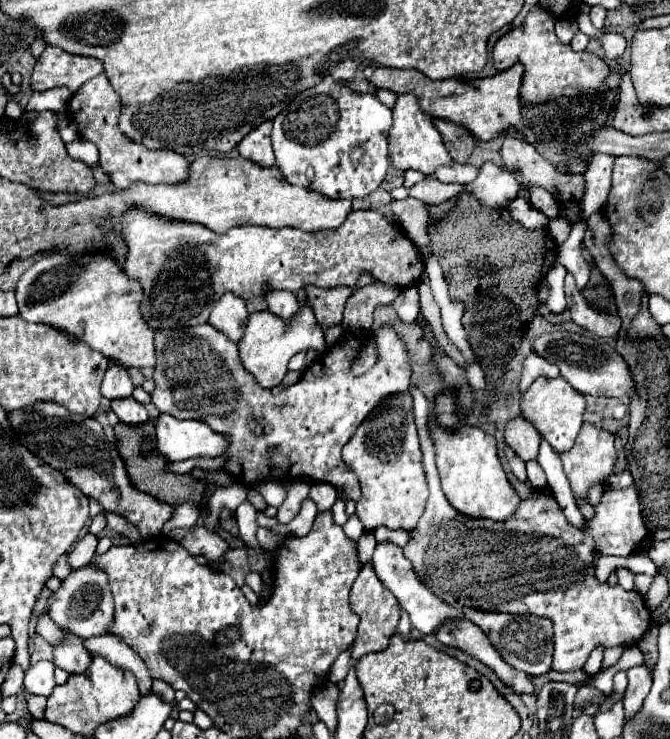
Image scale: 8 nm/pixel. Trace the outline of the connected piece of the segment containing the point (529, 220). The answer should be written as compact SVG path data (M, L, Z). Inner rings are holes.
M520 197L514 199L514 201L510 203L508 211L510 211L510 215L512 215L518 223L522 223L526 229L544 229L544 227L548 225L548 217L546 217L544 213L536 211L526 199L520 199Z

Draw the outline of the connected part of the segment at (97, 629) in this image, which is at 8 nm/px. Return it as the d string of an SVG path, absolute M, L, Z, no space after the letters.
M88 565L80 571L72 571L48 599L50 619L60 629L68 629L78 637L108 633L108 625L112 623L112 609L112 595L104 573L100 573L100 569L88 569Z

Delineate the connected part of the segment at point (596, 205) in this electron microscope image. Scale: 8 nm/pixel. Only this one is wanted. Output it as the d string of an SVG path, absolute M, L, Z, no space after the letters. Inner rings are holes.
M596 153L592 155L590 167L584 173L586 185L584 185L584 197L580 201L584 217L590 217L592 213L604 209L610 187L612 187L612 165L614 165L614 155L608 153Z

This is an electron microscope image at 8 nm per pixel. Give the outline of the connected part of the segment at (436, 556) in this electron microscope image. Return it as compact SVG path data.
M410 389L414 399L414 417L418 436L422 443L423 465L428 477L430 497L424 515L420 517L410 541L402 547L404 557L412 561L418 579L444 603L452 607L470 607L478 611L500 611L500 613L522 613L548 617L554 623L554 661L556 671L576 671L582 669L588 655L596 647L616 647L616 645L636 645L644 631L648 629L648 607L640 593L624 591L620 585L600 583L594 573L596 555L632 555L642 541L648 537L646 521L640 509L640 497L634 487L604 491L600 503L594 507L594 517L586 521L584 529L570 525L552 493L534 491L528 499L522 499L516 513L506 521L474 519L458 513L440 489L440 477L435 461L432 439L426 427L430 409L428 399L420 389Z

